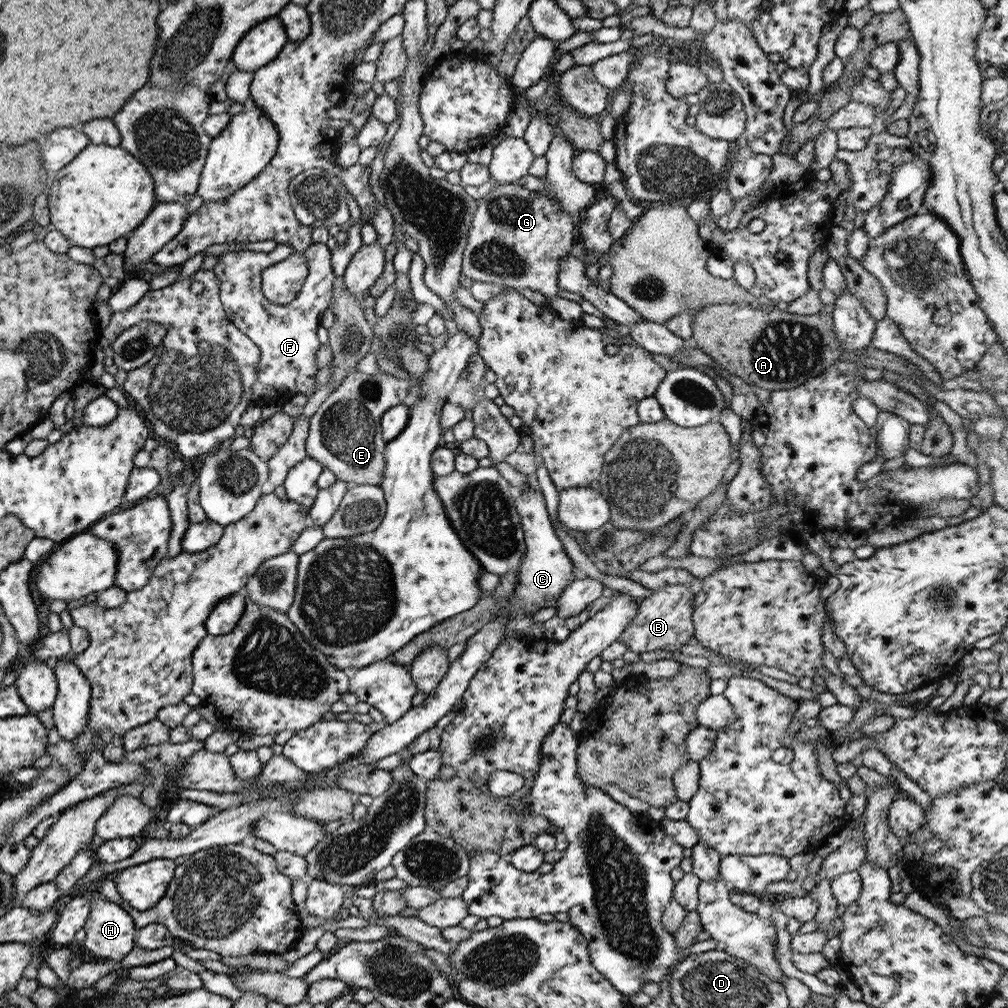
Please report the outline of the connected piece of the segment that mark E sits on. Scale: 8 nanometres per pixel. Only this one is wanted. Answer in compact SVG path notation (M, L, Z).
M351 371L309 418L304 447L306 456L316 460L323 469L330 470L337 481L379 487L385 466L385 442L379 421L387 409L405 401L412 384L414 380L411 377L396 378L383 372L367 375Z

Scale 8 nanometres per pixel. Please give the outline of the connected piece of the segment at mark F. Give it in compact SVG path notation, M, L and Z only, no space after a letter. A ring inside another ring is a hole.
M315 243L304 250L304 258L308 274L300 291L291 302L284 305L273 304L261 294L261 271L269 266L285 260L292 253L292 248L286 244L278 244L269 252L254 252L251 250L233 250L219 256L211 270L219 282L219 298L227 320L239 329L260 350L258 371L255 382L251 385L252 403L263 406L269 400L287 402L294 394L310 396L315 392L315 372L318 366L315 362L317 349L320 348L319 340L315 334L319 326L319 318L325 309L329 308L332 297L332 282L335 278L331 271L330 252L324 244Z

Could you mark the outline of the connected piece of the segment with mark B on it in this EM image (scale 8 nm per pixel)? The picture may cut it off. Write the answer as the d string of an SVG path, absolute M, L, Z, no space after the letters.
M679 584L661 586L659 589L648 589L649 595L641 598L635 618L629 622L629 626L621 631L616 642L623 643L631 652L649 653L655 650L677 652L694 635L692 624L691 601L693 592L689 587Z

